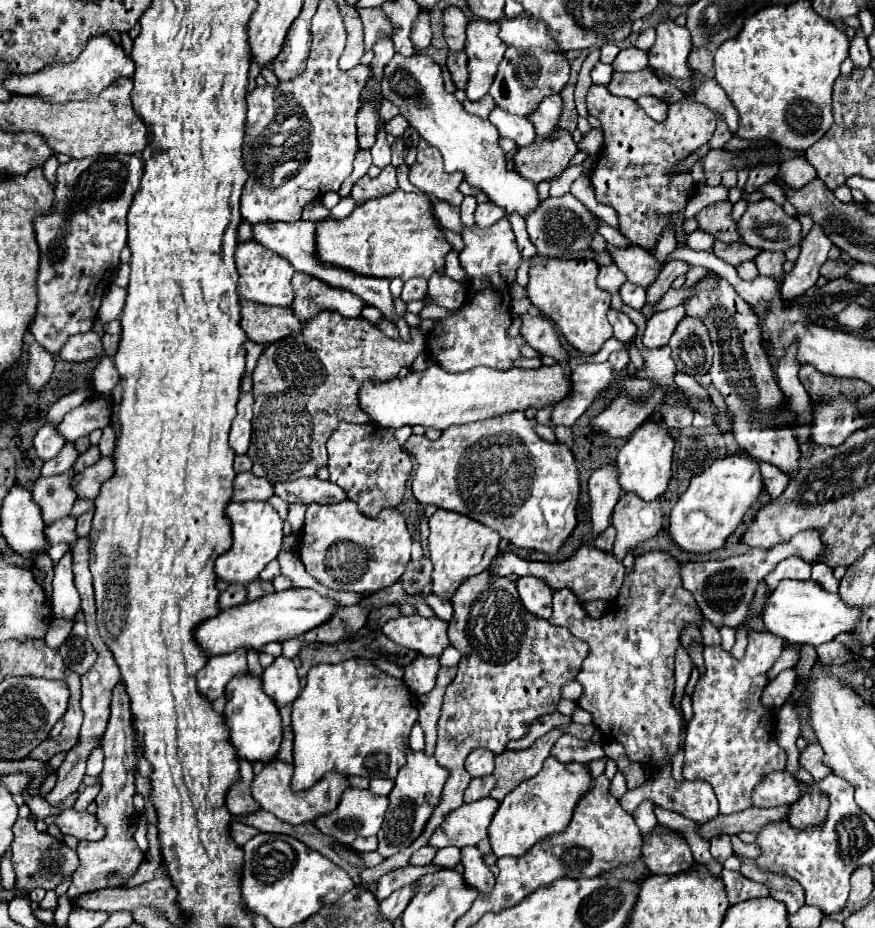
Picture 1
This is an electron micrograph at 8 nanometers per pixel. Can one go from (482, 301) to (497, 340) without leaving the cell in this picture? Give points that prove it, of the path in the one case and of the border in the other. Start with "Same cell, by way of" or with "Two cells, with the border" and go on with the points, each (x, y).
Same cell, by way of (487, 319), (497, 339)

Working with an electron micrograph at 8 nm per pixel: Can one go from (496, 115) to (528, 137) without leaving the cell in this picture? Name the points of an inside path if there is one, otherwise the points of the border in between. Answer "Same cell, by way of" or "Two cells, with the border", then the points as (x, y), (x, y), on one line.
Same cell, by way of (527, 133)

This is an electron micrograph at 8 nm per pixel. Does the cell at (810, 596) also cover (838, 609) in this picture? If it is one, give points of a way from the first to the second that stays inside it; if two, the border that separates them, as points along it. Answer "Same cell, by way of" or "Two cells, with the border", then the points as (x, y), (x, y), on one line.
Same cell, by way of (824, 608)

